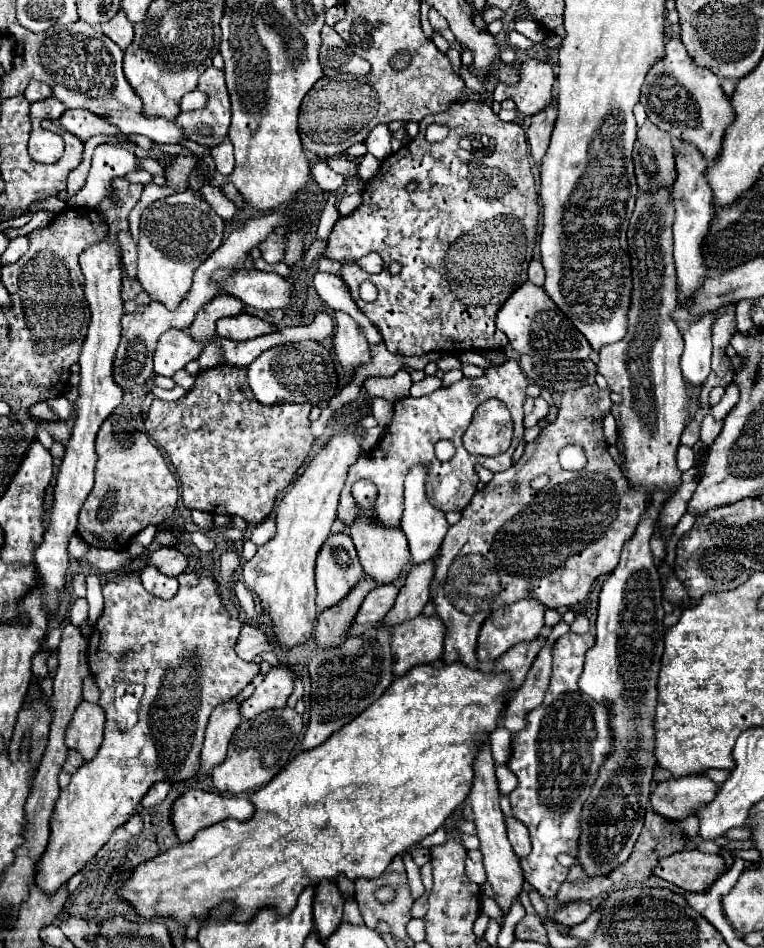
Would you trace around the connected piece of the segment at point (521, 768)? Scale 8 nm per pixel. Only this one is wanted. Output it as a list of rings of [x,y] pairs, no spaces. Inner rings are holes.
[[[563,634],[553,648],[553,672],[551,682],[545,692],[545,700],[539,708],[527,712],[525,720],[527,726],[517,734],[517,738],[511,738],[511,758],[507,762],[507,768],[513,770],[519,784],[509,794],[511,796],[511,810],[517,820],[521,820],[531,836],[531,854],[521,858],[521,868],[525,874],[525,880],[547,898],[553,898],[561,886],[561,882],[567,878],[567,868],[561,868],[557,862],[559,852],[567,852],[569,856],[577,856],[579,836],[581,836],[581,808],[587,802],[591,788],[599,776],[599,768],[605,764],[605,760],[613,754],[613,732],[609,726],[609,708],[595,702],[587,694],[583,694],[577,686],[577,680],[583,672],[583,658],[585,652],[595,644],[593,634]]]

